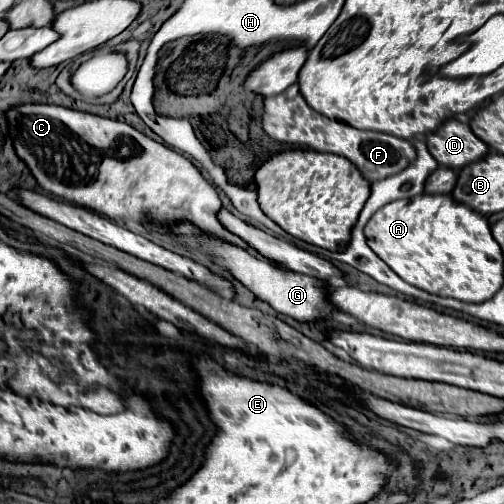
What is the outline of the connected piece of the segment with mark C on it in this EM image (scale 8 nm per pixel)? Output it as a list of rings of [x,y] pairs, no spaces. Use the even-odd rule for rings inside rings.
[[[32,103],[12,107],[6,113],[6,121],[10,127],[10,135],[14,139],[16,155],[26,163],[26,167],[30,167],[34,179],[44,191],[66,193],[56,197],[92,209],[110,219],[134,223],[134,225],[140,225],[144,217],[150,217],[164,225],[174,223],[178,219],[190,219],[202,231],[210,235],[218,235],[222,239],[228,239],[230,243],[244,247],[242,239],[228,233],[216,219],[216,213],[222,207],[222,203],[218,199],[214,185],[208,183],[184,155],[176,153],[174,149],[158,141],[152,141],[150,137],[142,135],[134,127],[122,121],[90,115],[84,111],[74,111],[60,105],[32,105]]]

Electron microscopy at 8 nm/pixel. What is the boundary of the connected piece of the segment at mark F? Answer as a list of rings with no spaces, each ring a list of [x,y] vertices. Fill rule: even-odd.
[[[290,85],[280,95],[264,99],[264,115],[262,115],[262,127],[268,137],[280,143],[292,143],[292,145],[306,145],[316,151],[326,151],[334,155],[342,155],[350,159],[358,167],[358,171],[368,181],[378,181],[390,175],[396,175],[404,167],[408,167],[416,159],[416,149],[410,141],[388,135],[388,133],[376,133],[376,131],[360,131],[346,123],[328,119],[314,109],[308,107],[304,97],[298,91],[298,85]]]

